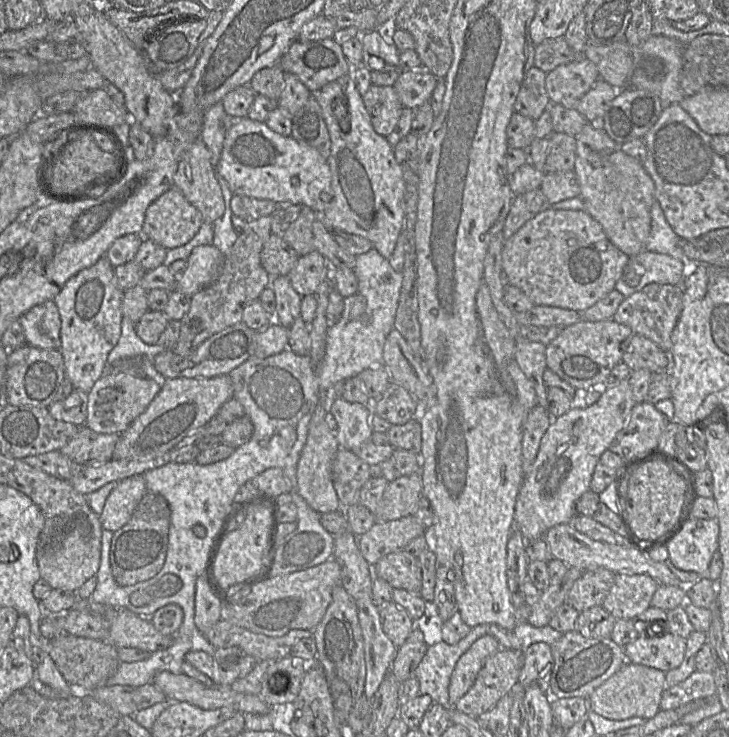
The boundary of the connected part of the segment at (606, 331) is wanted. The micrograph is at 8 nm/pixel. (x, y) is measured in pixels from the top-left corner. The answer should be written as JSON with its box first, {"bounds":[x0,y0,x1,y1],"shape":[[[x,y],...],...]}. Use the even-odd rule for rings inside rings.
{"bounds":[546,318,632,394],"shape":[[[582,318],[579,322],[562,329],[558,337],[546,346],[547,368],[580,394],[592,388],[602,388],[612,369],[622,362],[622,341],[632,334],[629,326],[613,319],[588,322]]]}

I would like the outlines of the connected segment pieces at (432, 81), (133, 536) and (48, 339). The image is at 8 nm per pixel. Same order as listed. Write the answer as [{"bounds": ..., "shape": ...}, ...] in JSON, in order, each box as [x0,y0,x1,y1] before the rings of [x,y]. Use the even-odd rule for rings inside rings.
[{"bounds":[393,69,438,110],"shape":[[[425,69],[400,71],[393,87],[405,108],[415,110],[430,102],[438,78]]]},{"bounds":[110,492,171,586],"shape":[[[147,492],[130,521],[113,534],[110,563],[118,585],[132,586],[153,578],[161,571],[167,555],[170,524],[171,510],[166,498],[157,493]]]},{"bounds":[20,300,61,349],"shape":[[[54,300],[36,305],[20,318],[26,344],[42,349],[61,347],[61,318]]]}]

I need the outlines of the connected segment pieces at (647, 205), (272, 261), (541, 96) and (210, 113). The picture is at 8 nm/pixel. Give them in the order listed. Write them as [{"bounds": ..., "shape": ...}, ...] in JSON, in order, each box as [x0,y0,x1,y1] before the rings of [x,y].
[{"bounds":[574,123,655,257],"shape":[[[588,123],[576,136],[576,159],[574,172],[578,177],[580,197],[584,209],[598,221],[609,241],[629,257],[645,250],[651,230],[651,205],[655,199],[655,183],[642,162],[621,149],[597,123]]]},{"bounds":[260,234,299,277],"shape":[[[271,234],[263,245],[260,261],[271,277],[288,276],[299,255],[280,237]]]},{"bounds":[514,66,551,120],"shape":[[[532,66],[526,73],[514,103],[514,111],[537,120],[551,102],[545,88],[545,72]]]},{"bounds":[201,101,234,163],"shape":[[[221,101],[209,107],[203,116],[201,139],[212,155],[212,163],[220,160],[226,131],[233,125],[234,119],[228,116]]]}]

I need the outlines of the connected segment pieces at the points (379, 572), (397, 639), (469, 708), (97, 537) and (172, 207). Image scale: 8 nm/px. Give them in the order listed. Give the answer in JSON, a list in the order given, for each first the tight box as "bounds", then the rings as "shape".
[{"bounds":[375,550,422,595],"shape":[[[406,550],[390,553],[375,565],[375,576],[387,581],[394,589],[404,589],[420,595],[422,571],[418,558]]]},{"bounds":[380,601,415,647],"shape":[[[393,601],[380,607],[380,618],[383,631],[396,647],[404,644],[415,627],[408,612]]]},{"bounds":[454,649,523,717],"shape":[[[506,649],[489,656],[472,687],[455,703],[454,708],[472,717],[489,711],[518,682],[523,657],[521,651]]]},{"bounds":[37,510,103,592],"shape":[[[91,510],[85,520],[76,521],[74,528],[65,535],[61,542],[58,542],[56,547],[42,548],[38,541],[37,563],[41,578],[47,581],[52,589],[77,592],[87,580],[96,576],[99,570],[101,564],[102,531],[103,527],[100,516]]]},{"bounds":[142,186,203,250],"shape":[[[173,186],[146,210],[142,235],[170,250],[191,241],[203,223],[200,211]]]}]

